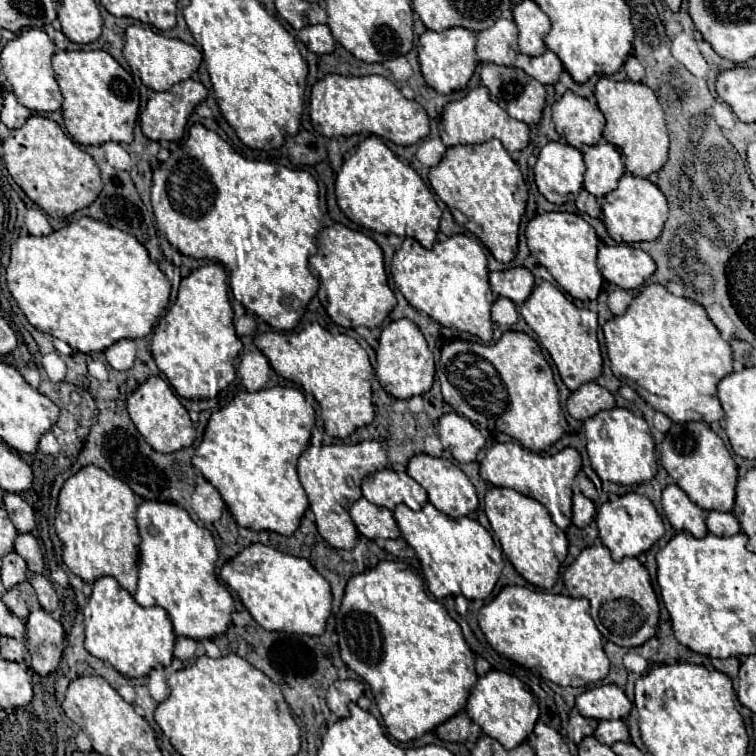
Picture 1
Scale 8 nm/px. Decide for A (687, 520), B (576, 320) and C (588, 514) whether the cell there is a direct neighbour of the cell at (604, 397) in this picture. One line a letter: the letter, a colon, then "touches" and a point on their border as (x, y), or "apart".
A: apart
B: touches (583, 384)
C: apart

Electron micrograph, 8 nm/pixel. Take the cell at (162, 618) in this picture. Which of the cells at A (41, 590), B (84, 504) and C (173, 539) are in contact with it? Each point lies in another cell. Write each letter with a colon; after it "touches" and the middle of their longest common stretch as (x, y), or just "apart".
A: apart
B: touches (117, 582)
C: touches (159, 606)

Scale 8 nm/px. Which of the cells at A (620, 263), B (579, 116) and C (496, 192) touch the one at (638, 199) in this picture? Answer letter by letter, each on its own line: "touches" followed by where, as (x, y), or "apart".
A: touches (621, 243)
B: apart
C: apart

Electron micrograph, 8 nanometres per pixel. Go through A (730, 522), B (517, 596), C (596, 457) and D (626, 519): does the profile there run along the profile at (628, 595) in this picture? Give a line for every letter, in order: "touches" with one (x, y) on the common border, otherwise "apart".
A: apart
B: touches (590, 612)
C: apart
D: touches (611, 553)

